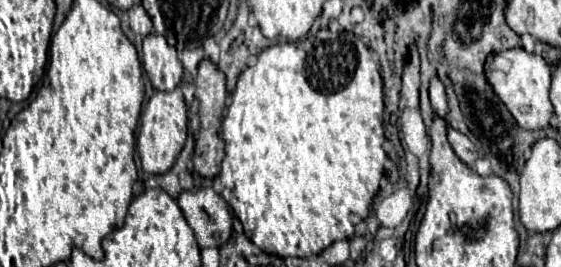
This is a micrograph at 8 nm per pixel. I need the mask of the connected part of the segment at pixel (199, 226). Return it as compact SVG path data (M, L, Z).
M200 187L198 191L182 191L176 201L188 225L196 233L200 247L220 249L230 239L230 207L212 187Z

